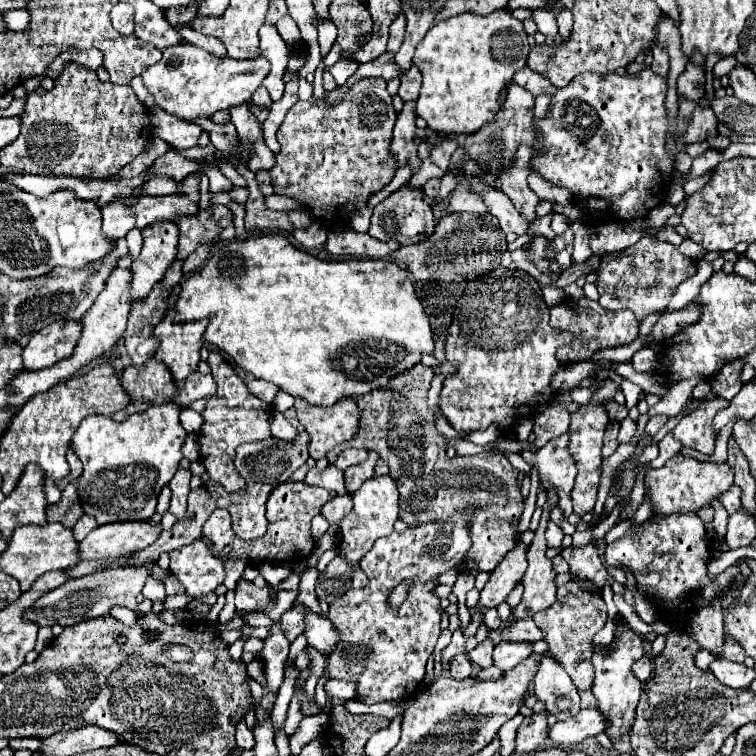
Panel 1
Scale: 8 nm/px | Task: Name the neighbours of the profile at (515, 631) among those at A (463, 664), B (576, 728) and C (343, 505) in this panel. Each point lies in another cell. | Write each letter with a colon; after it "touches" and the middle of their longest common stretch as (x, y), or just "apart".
A: apart
B: apart
C: apart

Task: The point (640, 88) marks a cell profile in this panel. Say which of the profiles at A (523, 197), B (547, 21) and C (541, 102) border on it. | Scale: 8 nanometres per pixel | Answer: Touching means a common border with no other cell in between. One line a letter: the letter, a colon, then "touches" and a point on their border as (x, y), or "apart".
A: touches (530, 159)
B: apart
C: touches (547, 111)

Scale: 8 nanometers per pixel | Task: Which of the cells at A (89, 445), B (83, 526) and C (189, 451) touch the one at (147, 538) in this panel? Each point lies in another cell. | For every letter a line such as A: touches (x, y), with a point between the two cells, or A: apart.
A: touches (124, 521)
B: touches (89, 532)
C: apart

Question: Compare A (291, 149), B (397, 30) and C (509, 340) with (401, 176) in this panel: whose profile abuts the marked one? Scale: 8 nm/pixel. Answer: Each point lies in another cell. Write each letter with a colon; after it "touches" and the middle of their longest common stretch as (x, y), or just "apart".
A: touches (381, 188)
B: apart
C: apart

